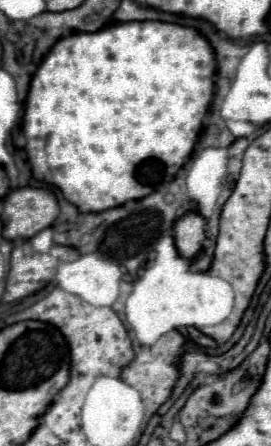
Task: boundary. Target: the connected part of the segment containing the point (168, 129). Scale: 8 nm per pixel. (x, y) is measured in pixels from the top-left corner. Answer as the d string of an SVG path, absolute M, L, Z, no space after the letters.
M144 20L144 22L118 22L98 32L78 32L66 38L60 38L50 54L44 58L42 66L32 78L30 92L26 98L24 110L24 136L26 136L26 152L28 162L32 166L34 178L44 180L48 184L56 184L64 198L80 208L80 212L102 212L108 208L116 208L128 200L144 198L156 192L164 182L170 182L178 170L186 164L190 154L194 152L194 144L202 130L204 116L208 114L210 100L214 96L214 74L216 74L216 58L210 42L190 26Z

